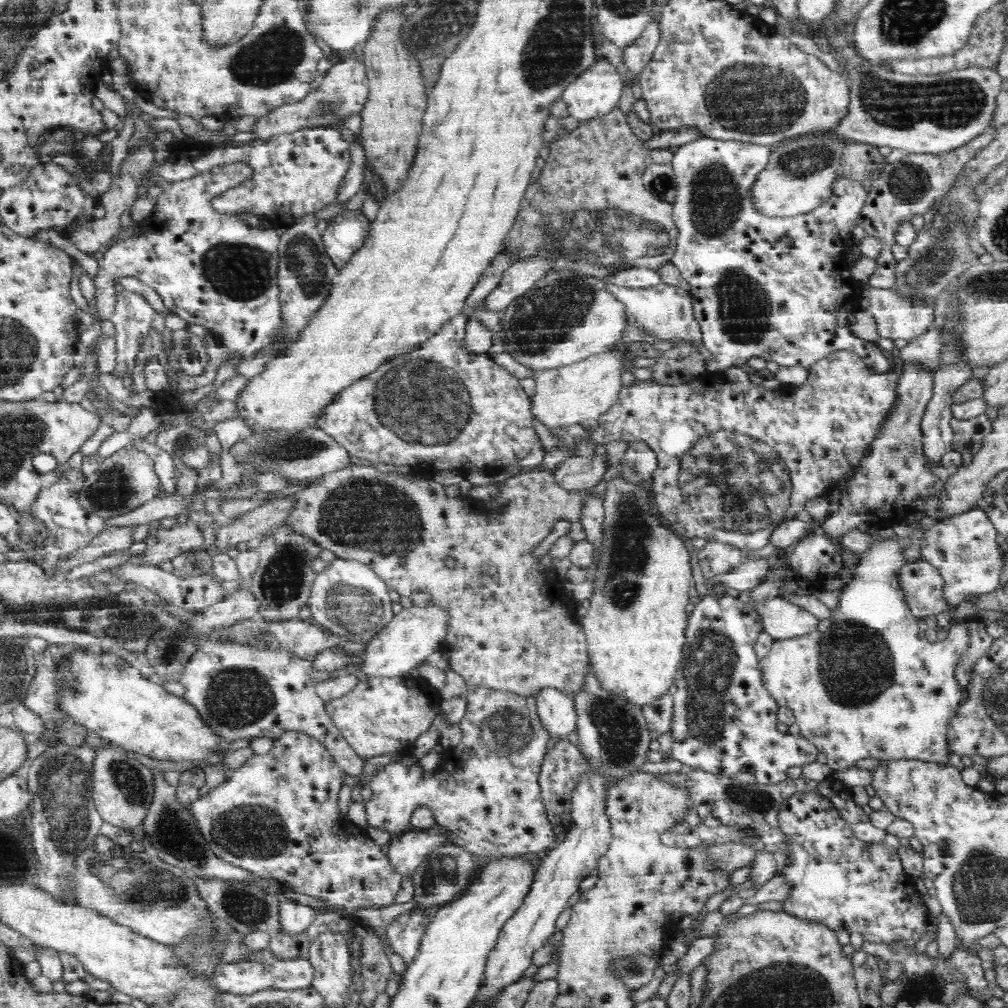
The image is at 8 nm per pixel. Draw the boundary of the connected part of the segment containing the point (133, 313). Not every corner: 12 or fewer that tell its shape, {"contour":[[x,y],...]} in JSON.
{"contour":[[116,292],[116,360],[126,378],[152,330],[156,310],[139,294]]}

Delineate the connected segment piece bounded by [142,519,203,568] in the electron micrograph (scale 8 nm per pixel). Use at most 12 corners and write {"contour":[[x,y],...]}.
{"contour":[[191,519],[154,530],[142,564],[158,568],[203,549],[203,533]]}

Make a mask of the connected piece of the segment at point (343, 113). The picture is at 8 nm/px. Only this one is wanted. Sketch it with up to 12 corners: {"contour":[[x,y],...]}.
{"contour":[[345,55],[321,85],[258,117],[258,140],[336,127],[364,111],[365,62]]}

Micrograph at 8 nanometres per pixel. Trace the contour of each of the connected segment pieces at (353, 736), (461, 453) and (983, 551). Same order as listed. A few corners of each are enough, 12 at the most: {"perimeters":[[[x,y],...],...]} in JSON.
{"perimeters":[[[421,676],[372,677],[326,702],[364,760],[411,754],[441,712]],[[466,313],[340,392],[354,461],[508,467],[531,397]],[[982,507],[938,521],[921,558],[945,598],[994,592],[1006,562]]]}

